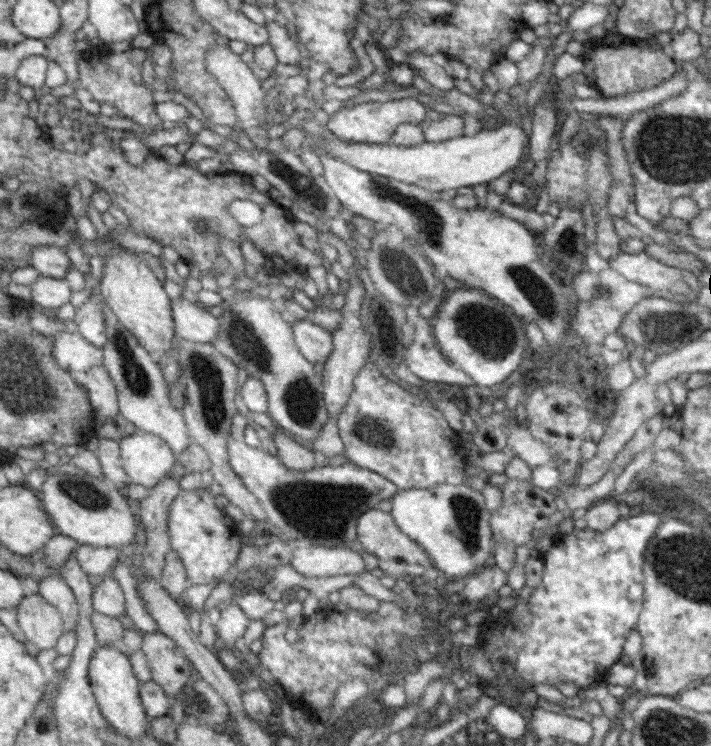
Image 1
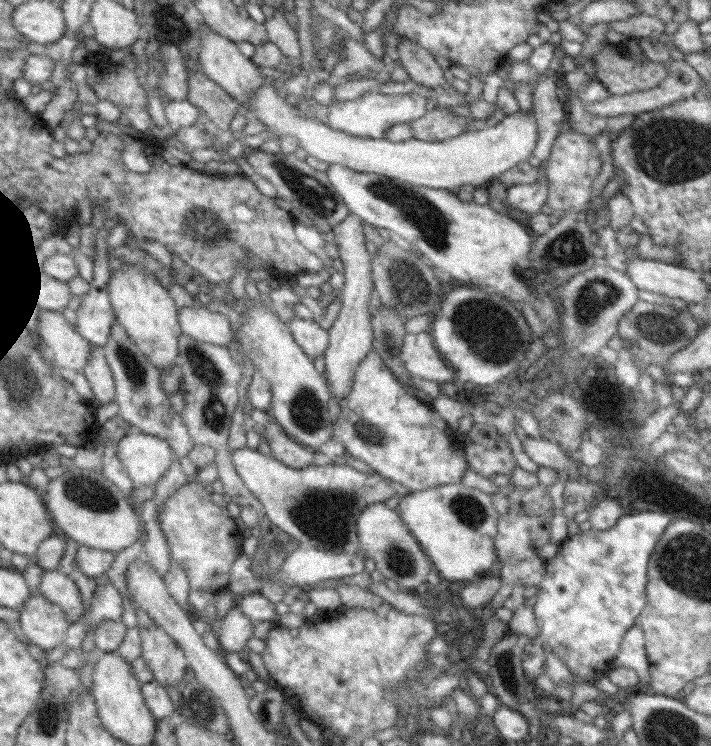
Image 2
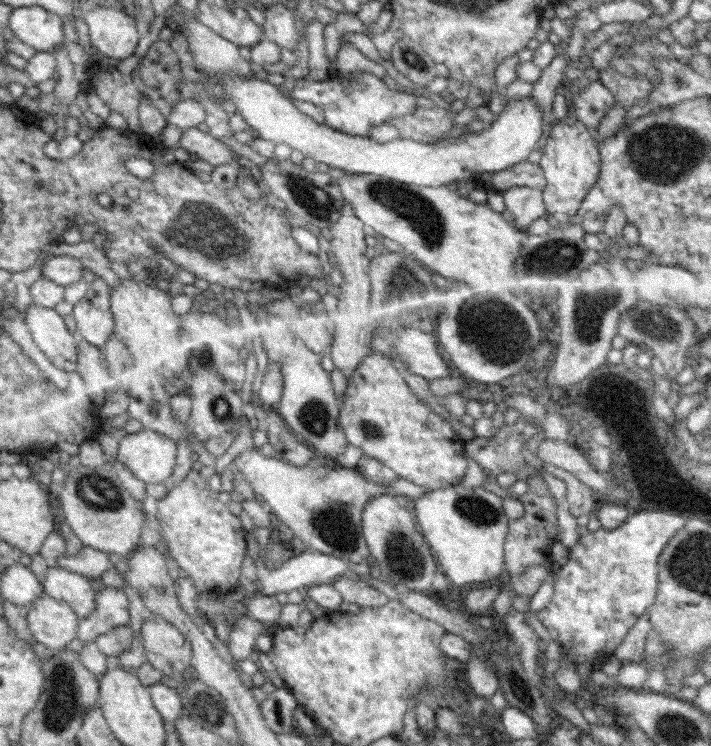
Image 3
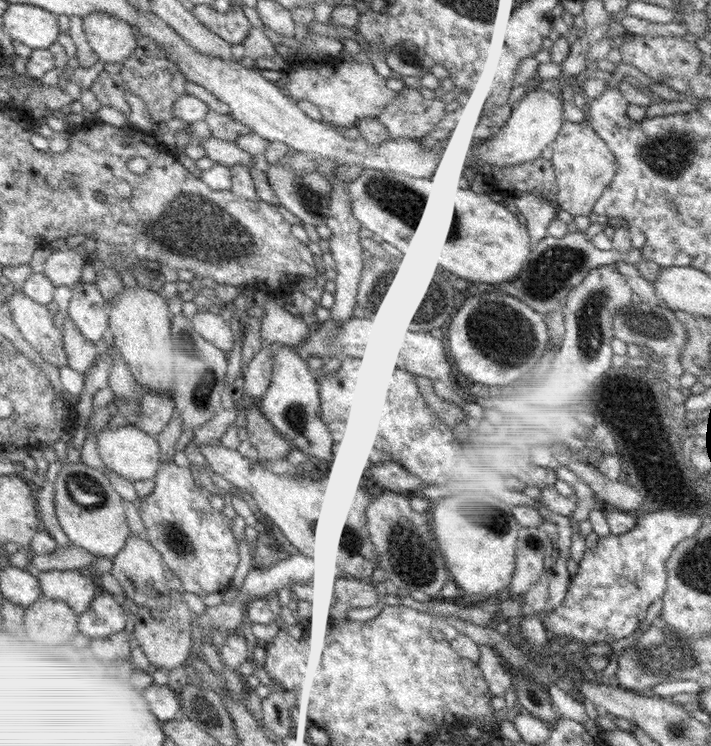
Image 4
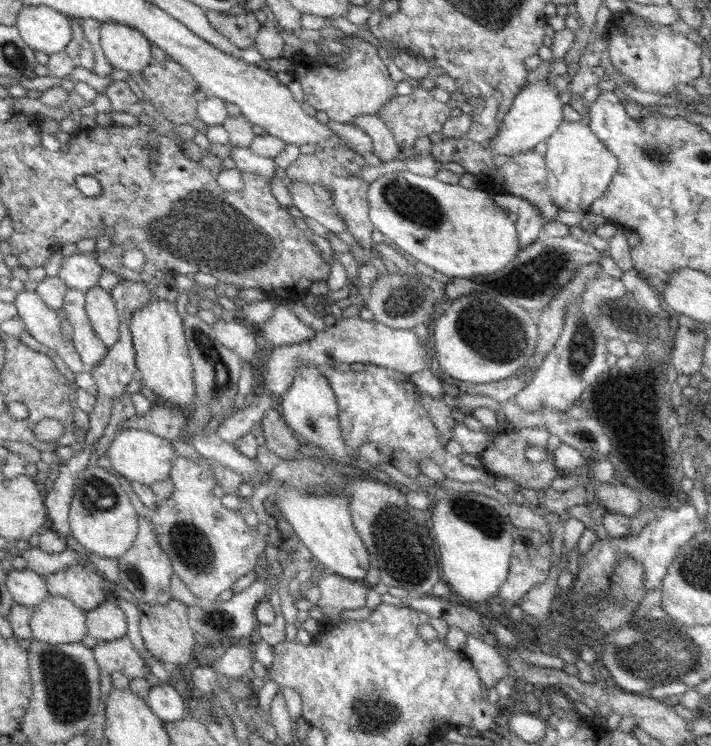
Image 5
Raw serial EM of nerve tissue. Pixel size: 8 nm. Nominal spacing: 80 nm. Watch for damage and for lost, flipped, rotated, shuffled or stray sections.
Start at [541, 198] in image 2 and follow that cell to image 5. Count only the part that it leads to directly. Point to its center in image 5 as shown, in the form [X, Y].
[528, 226]

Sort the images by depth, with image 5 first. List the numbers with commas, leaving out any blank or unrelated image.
5, 4, 3, 2, 1

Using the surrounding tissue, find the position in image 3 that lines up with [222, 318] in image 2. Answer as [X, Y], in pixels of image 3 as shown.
[217, 320]

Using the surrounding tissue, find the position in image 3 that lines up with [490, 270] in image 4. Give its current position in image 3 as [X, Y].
[472, 268]

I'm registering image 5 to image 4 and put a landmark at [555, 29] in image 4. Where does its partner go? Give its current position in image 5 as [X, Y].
[550, 28]

